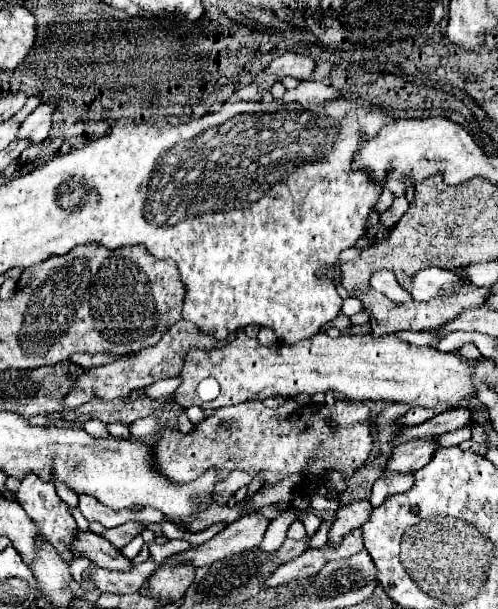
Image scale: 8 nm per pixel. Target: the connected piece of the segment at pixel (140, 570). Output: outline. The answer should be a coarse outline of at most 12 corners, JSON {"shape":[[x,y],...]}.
{"shape":[[158,565],[130,571],[94,567],[86,575],[100,591],[136,593]]}

